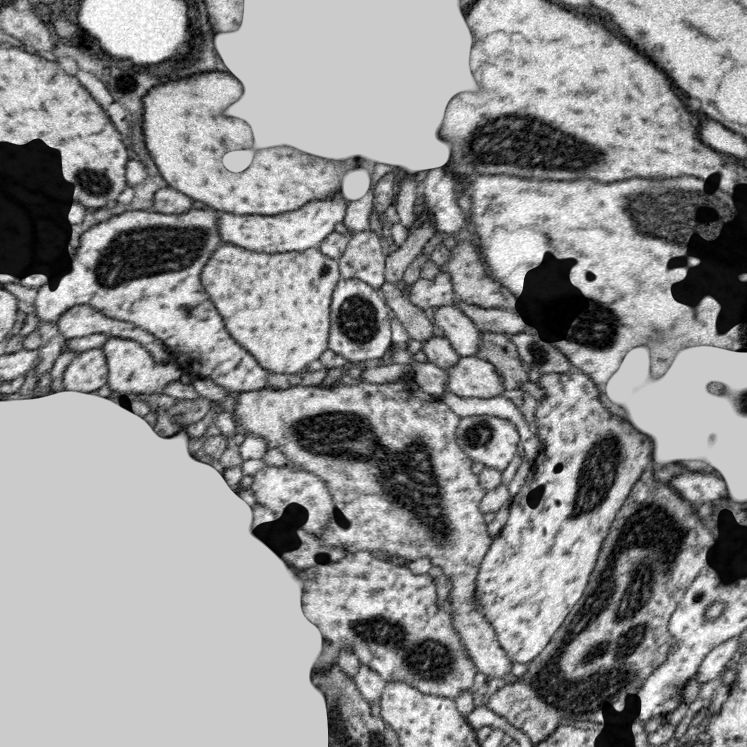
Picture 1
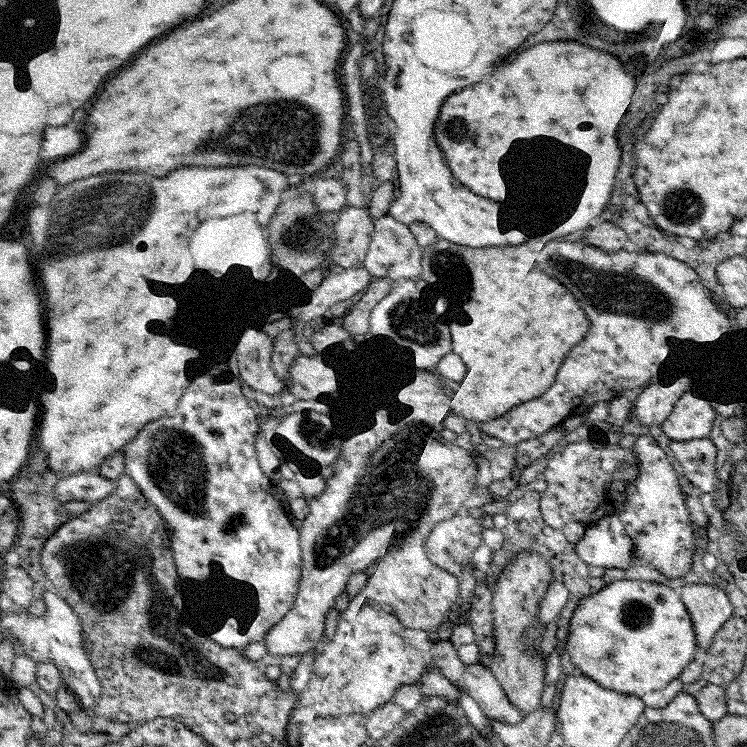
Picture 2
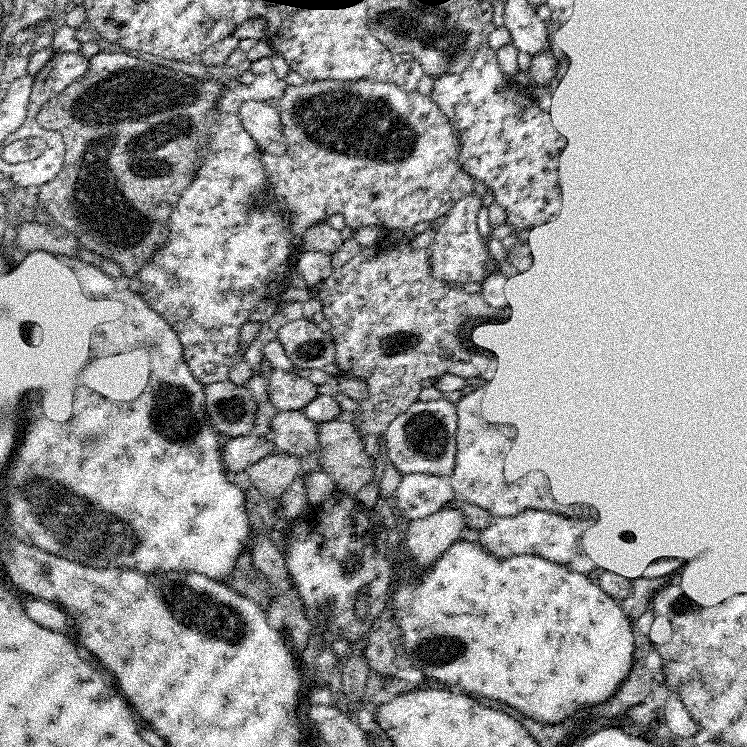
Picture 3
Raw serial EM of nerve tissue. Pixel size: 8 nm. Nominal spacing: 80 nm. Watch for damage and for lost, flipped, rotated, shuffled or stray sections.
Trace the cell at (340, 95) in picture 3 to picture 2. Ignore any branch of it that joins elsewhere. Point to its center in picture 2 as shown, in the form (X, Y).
(373, 654)

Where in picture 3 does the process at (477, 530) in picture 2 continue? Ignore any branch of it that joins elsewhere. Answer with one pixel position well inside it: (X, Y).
(457, 254)

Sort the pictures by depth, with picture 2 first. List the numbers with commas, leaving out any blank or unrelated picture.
2, 1, 3

